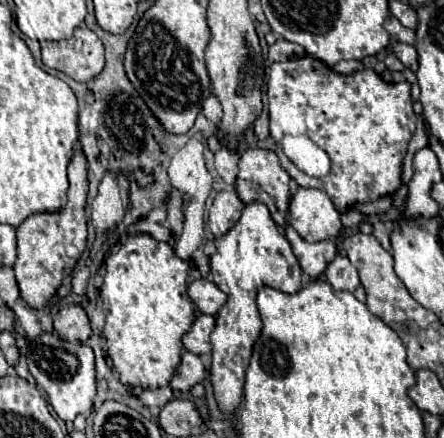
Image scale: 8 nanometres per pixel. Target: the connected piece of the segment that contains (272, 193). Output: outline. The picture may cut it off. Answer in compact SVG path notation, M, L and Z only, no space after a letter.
M245 149L241 153L241 163L239 163L239 175L237 175L237 183L235 183L235 191L239 195L239 199L249 205L253 201L265 203L271 211L271 217L277 225L285 225L287 223L287 209L289 209L289 183L291 177L289 173L279 165L279 159L273 151L265 151L265 149Z

